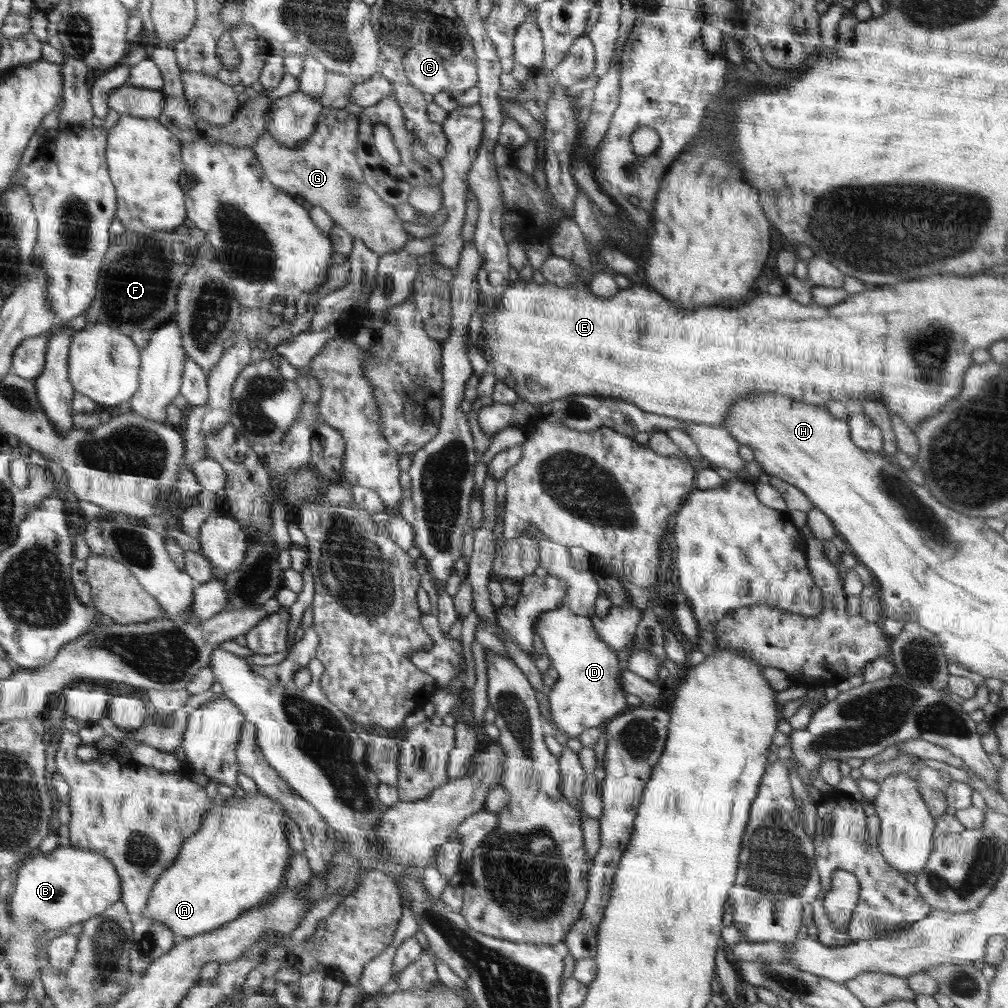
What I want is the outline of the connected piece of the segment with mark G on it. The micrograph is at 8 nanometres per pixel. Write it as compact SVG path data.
M329 108L323 113L314 132L296 150L282 149L276 145L270 136L271 132L264 130L257 144L257 153L262 164L266 178L279 188L280 191L290 195L301 195L314 206L321 206L333 220L334 226L340 225L350 236L362 239L362 242L378 256L390 254L400 250L407 242L410 234L404 229L403 221L396 215L394 207L384 202L364 180L362 167L354 155L358 144L357 128L358 115L352 115L343 109Z

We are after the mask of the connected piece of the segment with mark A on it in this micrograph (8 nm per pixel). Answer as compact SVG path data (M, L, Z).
M240 793L232 794L225 803L216 802L216 806L211 808L208 813L204 813L202 817L201 825L194 834L191 834L190 838L187 838L181 846L178 857L174 859L174 862L158 877L155 881L152 892L150 893L149 902L147 902L147 908L143 912L143 916L149 919L154 919L163 922L166 926L172 929L175 935L183 937L192 937L194 935L205 933L210 930L218 930L221 926L232 922L235 918L238 918L241 914L258 908L264 901L273 898L282 888L284 880L283 876L289 866L289 857L292 855L291 850L288 847L287 830L285 829L285 819L287 814L283 809L283 806L271 798L268 798L262 793Z

